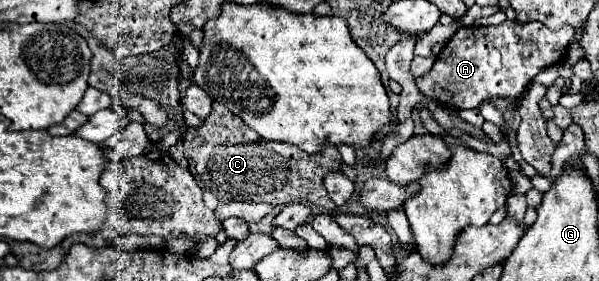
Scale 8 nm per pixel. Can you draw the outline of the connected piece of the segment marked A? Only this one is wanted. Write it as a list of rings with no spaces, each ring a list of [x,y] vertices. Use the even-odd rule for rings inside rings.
[[[507,19],[491,27],[461,27],[437,55],[433,69],[417,79],[417,87],[427,97],[455,109],[475,109],[483,101],[493,101],[497,95],[515,101],[539,71],[565,59],[573,37],[575,29],[571,29],[571,25],[547,29],[539,21],[519,23]]]

